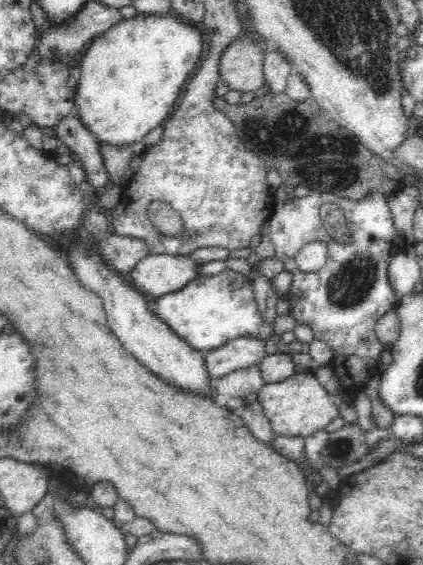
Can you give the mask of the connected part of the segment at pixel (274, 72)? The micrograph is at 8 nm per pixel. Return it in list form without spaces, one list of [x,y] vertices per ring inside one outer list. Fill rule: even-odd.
[[[266,50],[263,64],[264,86],[267,93],[278,95],[284,93],[289,76],[294,72],[292,65],[277,50]]]

